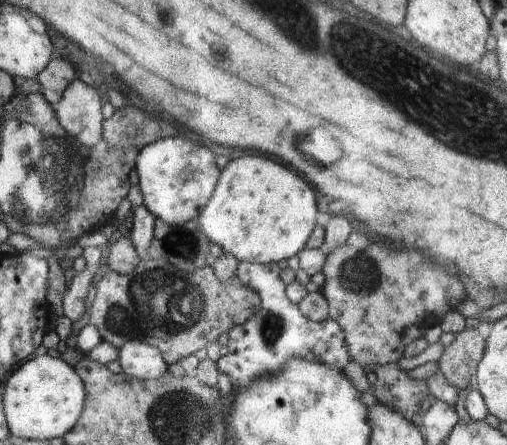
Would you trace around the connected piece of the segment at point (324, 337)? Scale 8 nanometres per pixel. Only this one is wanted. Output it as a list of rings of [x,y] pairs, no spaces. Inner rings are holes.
[[[238,262],[236,277],[239,283],[251,289],[259,295],[261,307],[259,311],[245,321],[245,325],[238,325],[229,331],[229,342],[227,343],[227,355],[220,357],[216,361],[218,371],[225,373],[231,380],[233,387],[237,390],[247,389],[251,383],[257,383],[257,379],[265,379],[277,375],[277,371],[292,359],[308,359],[309,361],[319,361],[326,363],[329,367],[335,366],[339,371],[343,371],[351,359],[351,353],[348,351],[348,343],[345,339],[344,330],[331,318],[322,322],[309,320],[301,311],[298,305],[295,305],[286,294],[286,285],[281,281],[279,265],[276,263],[258,264],[255,262]]]

